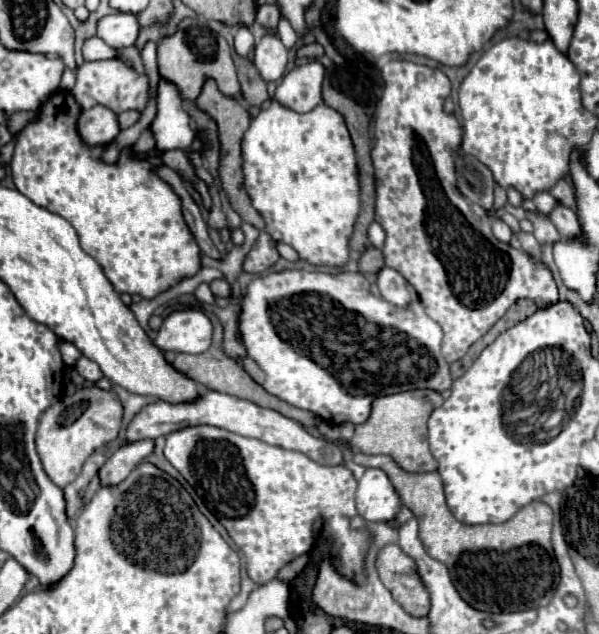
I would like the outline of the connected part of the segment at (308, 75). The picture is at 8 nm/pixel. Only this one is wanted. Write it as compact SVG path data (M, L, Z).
M317 60L297 66L289 74L285 74L285 78L275 90L275 98L295 112L311 112L315 106L323 102L323 74L325 70Z

